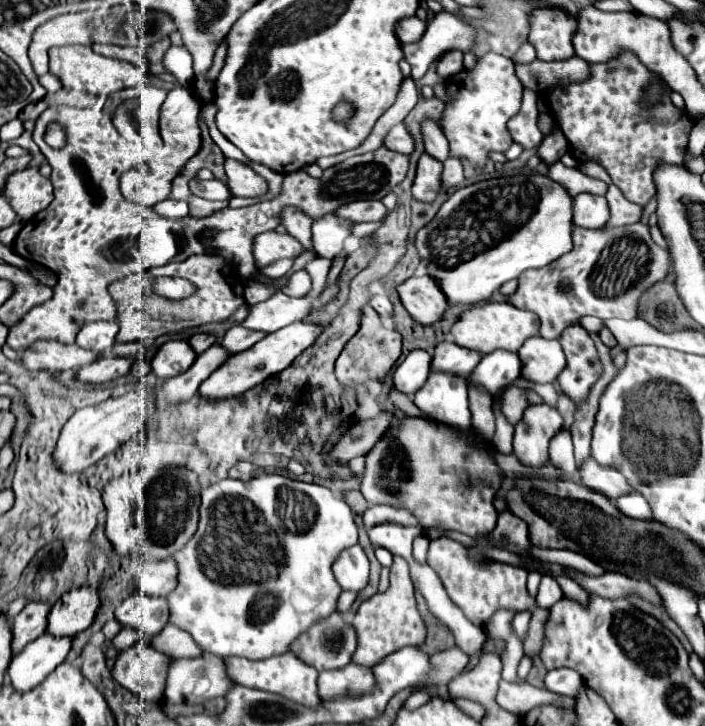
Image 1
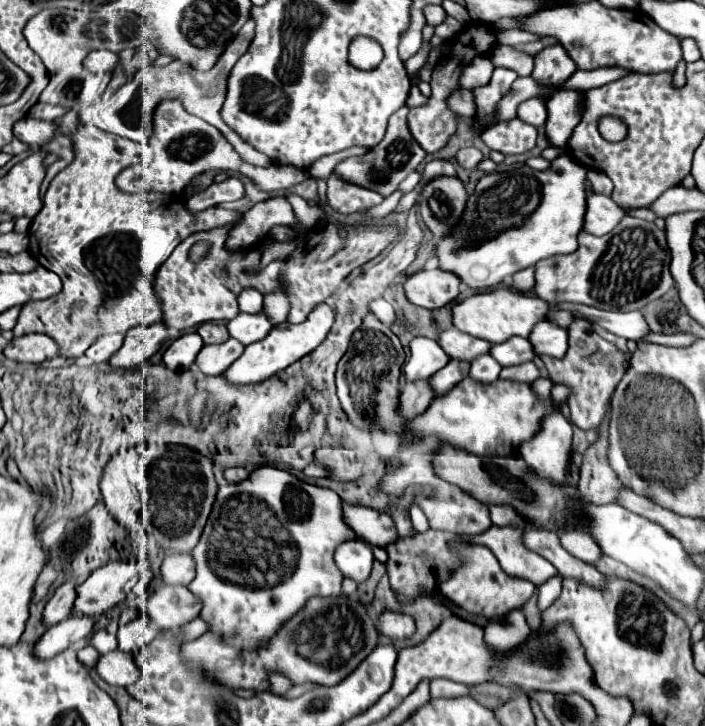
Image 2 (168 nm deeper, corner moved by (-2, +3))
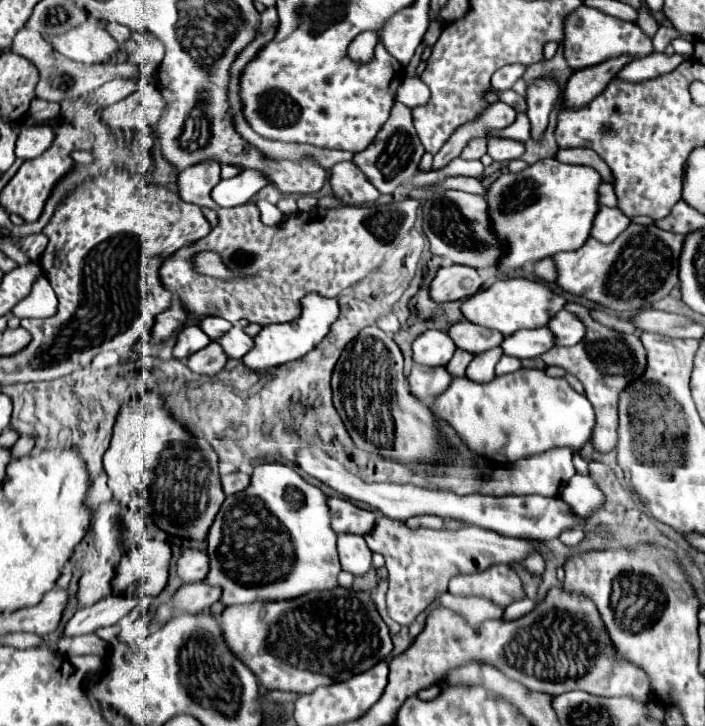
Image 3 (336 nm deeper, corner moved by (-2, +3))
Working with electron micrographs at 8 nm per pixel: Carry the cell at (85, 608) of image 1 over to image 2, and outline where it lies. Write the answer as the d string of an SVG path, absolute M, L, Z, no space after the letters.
M112 561L98 571L94 571L80 587L78 599L74 603L74 615L102 615L136 587L138 583L138 567L136 561Z

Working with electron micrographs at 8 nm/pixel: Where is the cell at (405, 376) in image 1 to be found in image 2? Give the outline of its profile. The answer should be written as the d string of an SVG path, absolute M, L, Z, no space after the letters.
M414 337L410 341L410 359L404 367L404 375L408 381L428 379L438 369L442 369L448 361L450 361L448 355L444 355L444 349L436 339Z

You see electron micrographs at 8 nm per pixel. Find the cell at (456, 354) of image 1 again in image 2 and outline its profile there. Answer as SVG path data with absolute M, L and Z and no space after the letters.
M456 327L444 331L438 341L440 341L440 347L446 351L448 357L462 359L462 361L472 361L478 355L488 353L490 347L492 347L492 343L486 343L486 341L482 341L478 337L466 335L466 333L458 331Z

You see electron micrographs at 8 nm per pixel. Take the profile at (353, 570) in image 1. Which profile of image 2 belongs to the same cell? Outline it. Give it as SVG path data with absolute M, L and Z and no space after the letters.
M350 539L336 549L334 561L344 577L362 583L370 577L372 571L372 547L362 539Z

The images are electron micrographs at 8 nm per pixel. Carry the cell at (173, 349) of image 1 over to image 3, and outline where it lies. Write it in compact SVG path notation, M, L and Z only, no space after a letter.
M188 325L178 333L176 347L172 351L174 359L186 359L198 349L204 349L210 343L210 337L198 327L198 325Z

